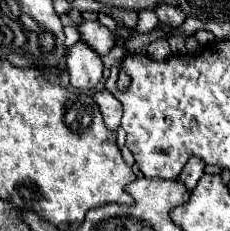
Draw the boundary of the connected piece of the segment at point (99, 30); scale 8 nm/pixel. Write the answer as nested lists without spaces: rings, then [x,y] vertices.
[[[83,20],[77,26],[77,30],[81,36],[81,42],[85,42],[89,48],[93,48],[99,56],[105,56],[115,46],[115,36],[101,22]]]

